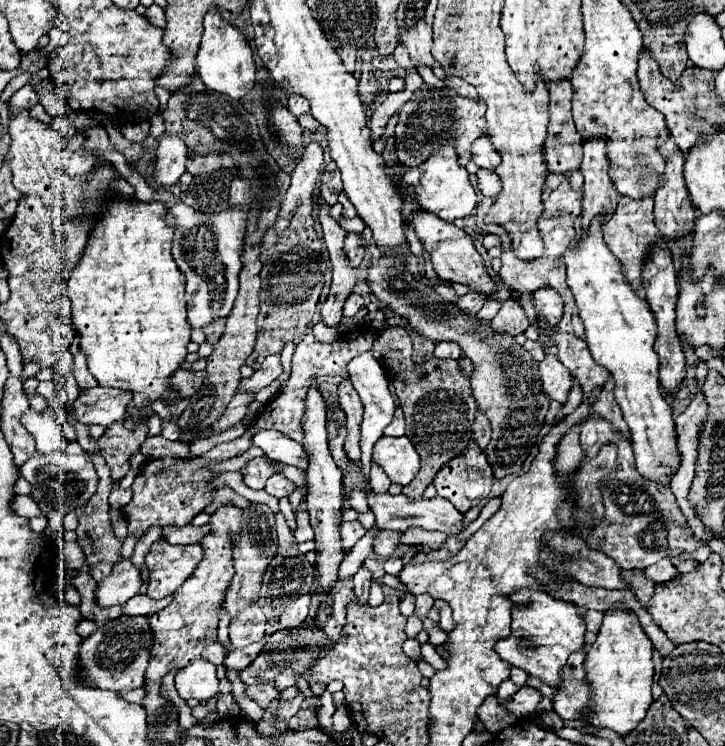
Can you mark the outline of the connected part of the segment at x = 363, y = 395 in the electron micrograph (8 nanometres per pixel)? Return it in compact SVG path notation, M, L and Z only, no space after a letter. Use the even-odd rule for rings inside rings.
M372 349L360 353L358 357L354 357L348 363L348 373L350 373L350 379L354 383L354 389L358 391L360 399L364 403L364 421L362 421L362 439L360 439L360 449L362 449L360 465L362 465L362 471L366 473L366 477L368 477L370 461L372 461L372 447L382 437L382 431L386 429L386 425L390 425L390 421L392 421L392 415L394 415L394 399L392 399L392 395L388 391L388 379L384 375L384 369L374 359Z

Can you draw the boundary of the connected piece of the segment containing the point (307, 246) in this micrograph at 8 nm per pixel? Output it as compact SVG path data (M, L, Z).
M312 141L304 147L302 161L292 169L292 183L284 195L282 209L278 213L276 225L266 231L262 239L262 271L260 271L260 313L256 317L258 337L254 351L246 359L246 365L258 369L264 357L274 355L284 349L288 341L298 343L308 331L308 325L316 313L318 297L324 285L324 275L328 269L328 257L324 243L314 231L312 219L312 191L318 181L322 167L322 147Z

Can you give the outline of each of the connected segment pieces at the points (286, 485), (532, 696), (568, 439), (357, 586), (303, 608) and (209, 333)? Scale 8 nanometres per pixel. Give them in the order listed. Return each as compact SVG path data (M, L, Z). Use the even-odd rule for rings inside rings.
M274 473L274 475L268 479L264 491L270 493L270 495L274 495L274 497L278 497L278 499L280 499L280 497L288 497L288 495L294 491L294 483L292 483L290 479L286 479L282 473Z
M524 685L520 687L518 693L514 693L514 701L508 701L506 709L516 717L528 717L536 711L540 701L542 701L542 693L530 685Z
M572 429L560 441L558 455L556 455L556 471L560 475L568 475L568 473L578 469L582 459L584 459L584 451L582 451L580 441L578 441L578 429Z
M360 567L358 573L354 575L354 591L358 595L358 601L360 603L366 603L368 601L368 589L370 589L370 581L372 581L372 573L368 567Z
M300 595L298 599L294 599L292 603L286 605L284 613L280 615L280 629L294 629L300 627L306 619L308 619L308 611L310 611L310 603L312 603L312 595Z
M218 319L218 321L210 323L208 327L204 327L204 333L206 333L206 343L214 345L214 343L220 339L222 331L224 331L224 319Z

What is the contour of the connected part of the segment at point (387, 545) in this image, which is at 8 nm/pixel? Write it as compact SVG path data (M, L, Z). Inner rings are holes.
M380 531L374 539L374 553L388 557L400 545L400 531Z

